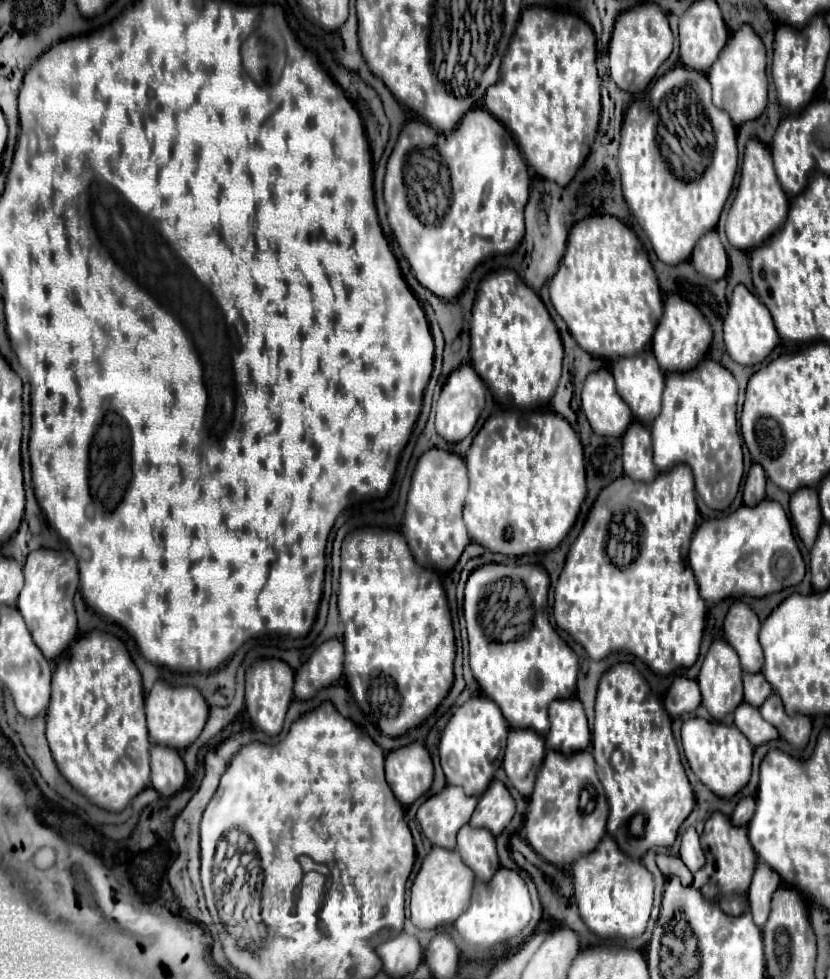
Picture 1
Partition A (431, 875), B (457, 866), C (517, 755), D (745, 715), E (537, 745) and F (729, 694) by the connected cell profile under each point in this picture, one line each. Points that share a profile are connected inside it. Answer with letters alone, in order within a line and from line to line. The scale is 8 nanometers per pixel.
A B
C E
D
F

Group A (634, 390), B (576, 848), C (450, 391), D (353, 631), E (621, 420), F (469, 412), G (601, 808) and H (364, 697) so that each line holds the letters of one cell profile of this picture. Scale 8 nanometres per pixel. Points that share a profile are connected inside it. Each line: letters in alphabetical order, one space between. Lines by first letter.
A
B G
C F
D H
E

